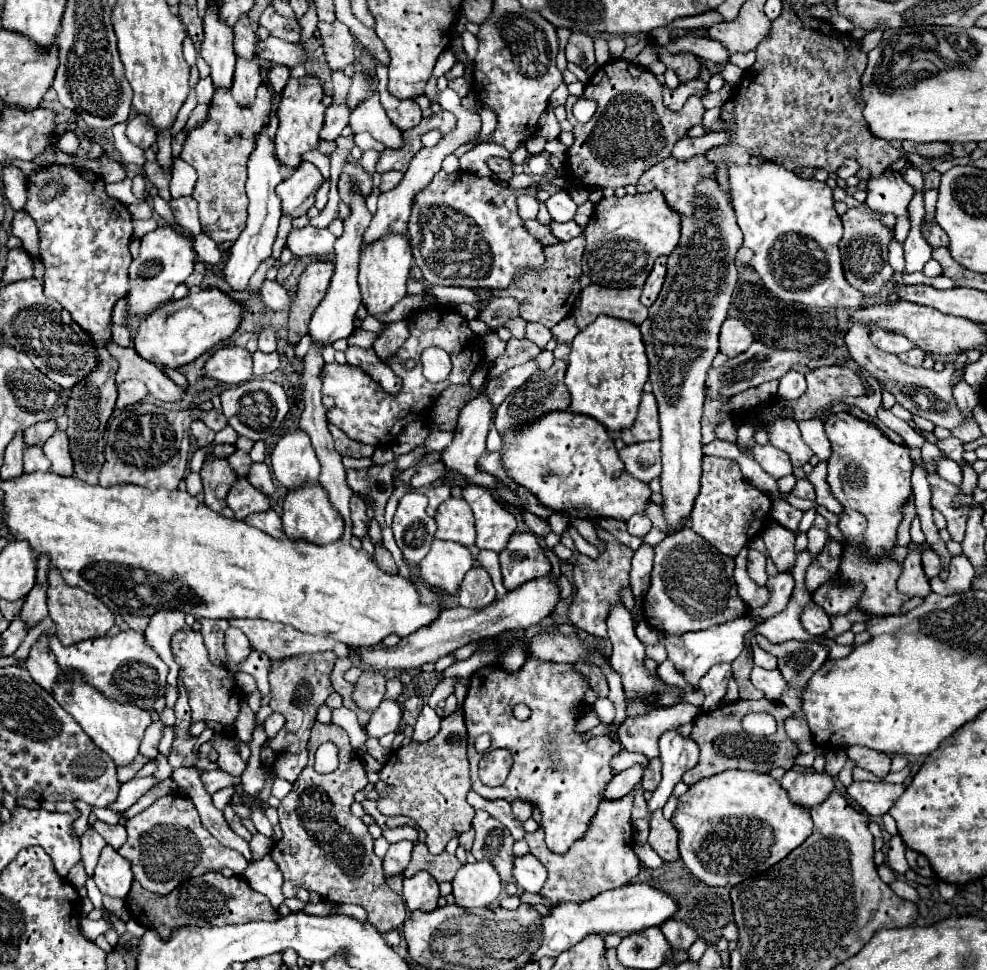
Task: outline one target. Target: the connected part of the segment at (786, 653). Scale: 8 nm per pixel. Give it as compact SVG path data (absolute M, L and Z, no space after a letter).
M756 634L754 640L762 650L778 658L778 670L794 690L800 690L828 658L828 650L812 642L786 640L782 644L772 644L762 634Z

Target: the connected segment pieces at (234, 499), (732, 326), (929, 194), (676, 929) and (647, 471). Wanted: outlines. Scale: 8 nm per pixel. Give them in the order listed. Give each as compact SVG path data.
M246 478L236 480L236 484L232 486L232 490L226 496L226 502L234 510L236 520L244 520L248 514L264 512L270 508L268 496L256 490Z
M728 318L720 330L720 352L724 352L728 358L734 358L736 354L744 352L752 340L754 336L744 320Z
M932 188L932 190L926 190L924 192L924 198L926 198L926 218L924 222L930 226L934 222L934 216L936 216L936 202L938 202L938 190Z
M676 920L664 922L662 924L662 932L666 934L666 938L668 938L668 942L670 942L674 952L688 950L694 944L694 940L698 938L696 932L690 926L686 926L684 922L676 922Z
M638 442L620 450L620 460L636 480L652 480L660 474L660 442Z

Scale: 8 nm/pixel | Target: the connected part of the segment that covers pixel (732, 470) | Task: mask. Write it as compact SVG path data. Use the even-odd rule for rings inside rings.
M704 456L702 460L704 474L700 478L700 494L690 512L690 524L696 534L706 538L726 556L736 556L740 548L750 539L754 539L766 528L770 519L772 500L740 474L736 460Z

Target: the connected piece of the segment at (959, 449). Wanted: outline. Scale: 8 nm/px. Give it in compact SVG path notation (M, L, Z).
M950 436L949 438L939 440L936 444L947 458L956 461L959 465L968 464L963 462L963 443L958 438Z

